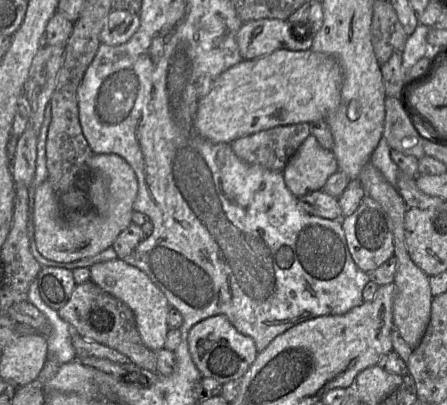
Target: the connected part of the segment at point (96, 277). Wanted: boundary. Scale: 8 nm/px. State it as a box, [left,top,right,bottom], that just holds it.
[90,259,170,352]

